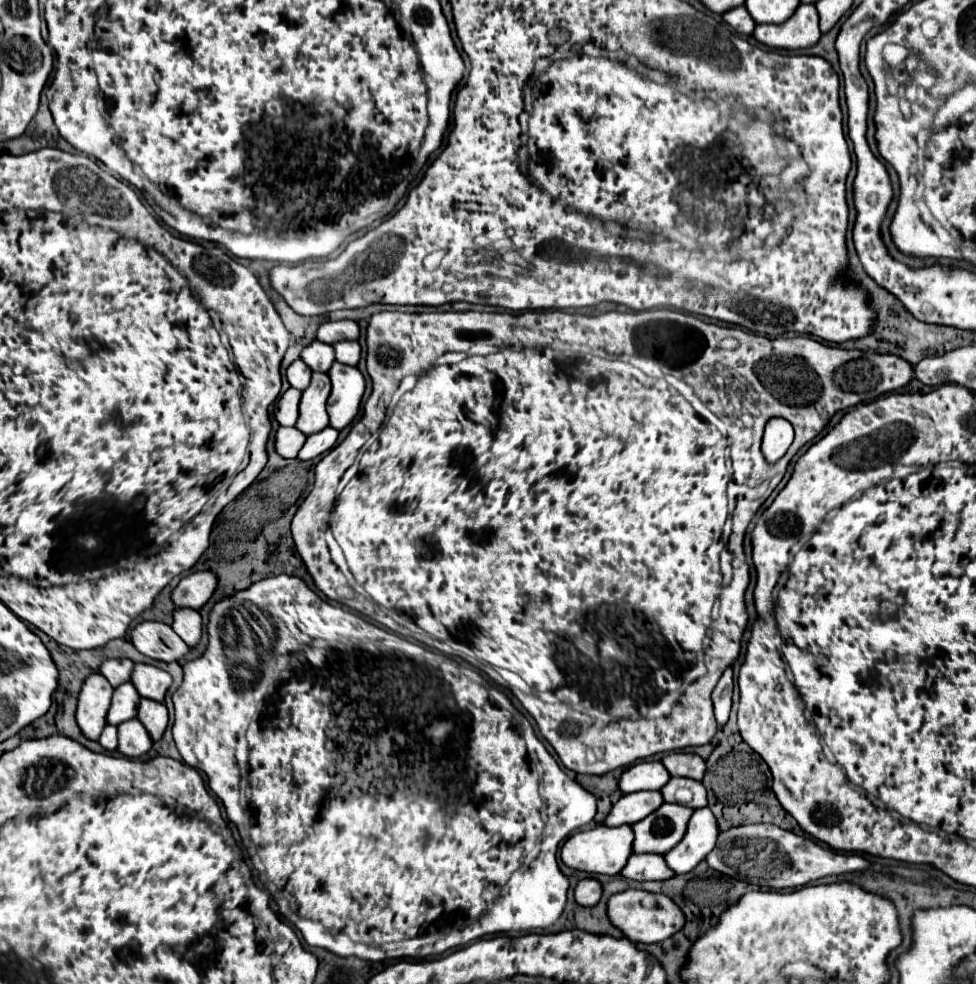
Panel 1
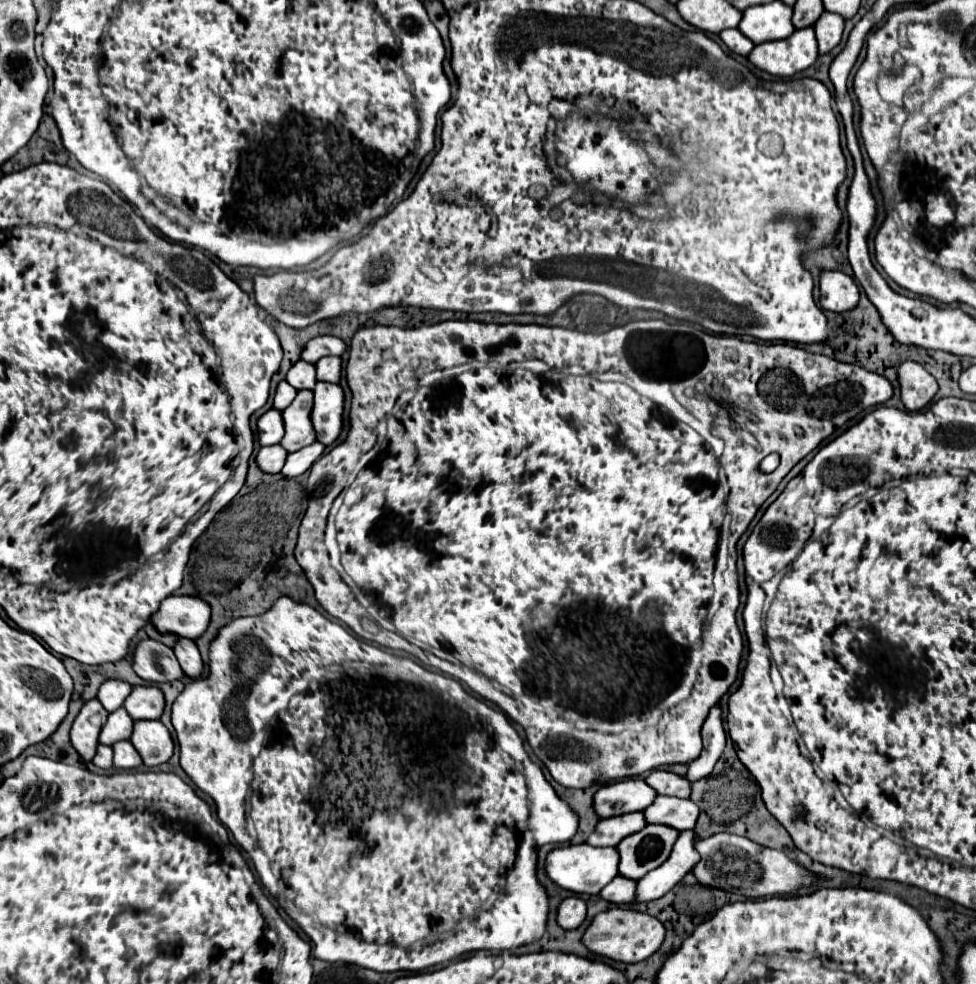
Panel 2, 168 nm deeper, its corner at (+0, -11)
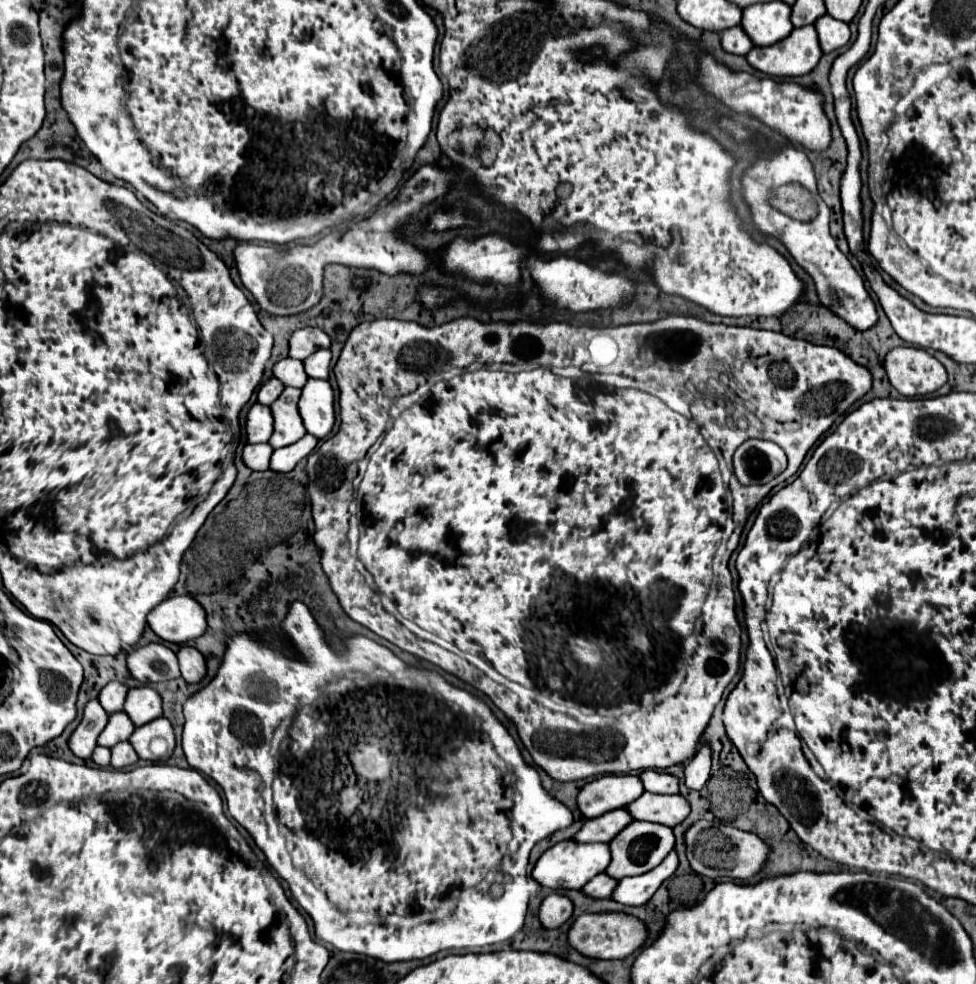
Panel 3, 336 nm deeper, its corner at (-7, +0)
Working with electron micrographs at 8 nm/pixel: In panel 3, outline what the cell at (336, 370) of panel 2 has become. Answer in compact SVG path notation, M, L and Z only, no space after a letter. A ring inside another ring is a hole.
M316 350L310 358L306 358L304 364L304 372L308 374L308 378L320 378L326 380L328 372L330 372L330 350Z

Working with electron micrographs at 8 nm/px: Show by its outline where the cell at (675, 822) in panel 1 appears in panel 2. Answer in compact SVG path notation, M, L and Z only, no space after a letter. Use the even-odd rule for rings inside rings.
M647 825L639 833L625 837L617 849L621 853L619 873L629 879L641 879L651 869L667 861L679 833L667 825Z

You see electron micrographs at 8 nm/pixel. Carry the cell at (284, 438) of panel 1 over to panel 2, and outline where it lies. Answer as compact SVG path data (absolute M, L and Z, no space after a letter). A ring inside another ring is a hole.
M269 445L269 447L261 447L257 453L257 465L265 471L265 473L279 473L285 465L285 457L289 453L285 453L285 449L281 449L281 445Z

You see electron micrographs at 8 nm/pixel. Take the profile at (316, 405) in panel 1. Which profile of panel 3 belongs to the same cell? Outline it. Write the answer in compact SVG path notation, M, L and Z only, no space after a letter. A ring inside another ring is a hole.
M284 388L276 402L270 404L272 418L274 418L274 432L268 440L272 448L282 448L298 442L306 430L302 424L302 418L298 414L298 388Z

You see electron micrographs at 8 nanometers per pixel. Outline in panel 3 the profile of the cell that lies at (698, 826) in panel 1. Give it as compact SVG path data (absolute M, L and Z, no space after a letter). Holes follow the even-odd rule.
M672 850L664 858L664 862L656 866L656 870L650 870L648 874L640 874L636 878L622 878L610 898L624 906L642 906L654 896L658 886L674 874L676 868L678 868L678 858L676 852Z

